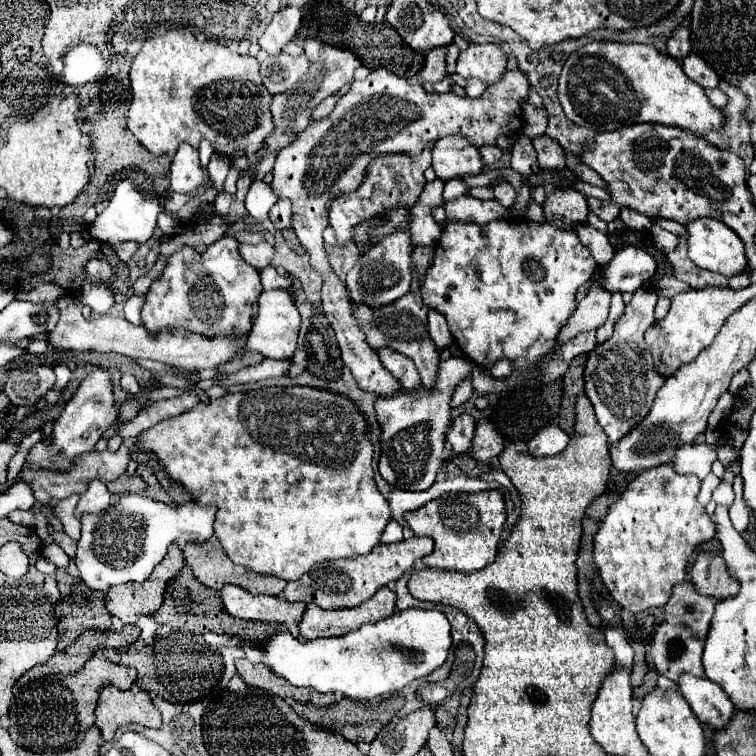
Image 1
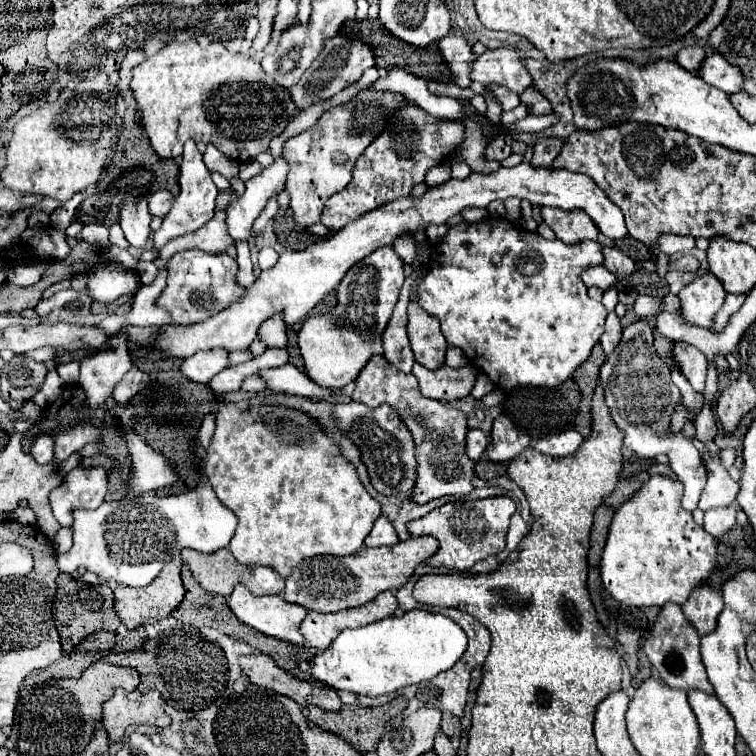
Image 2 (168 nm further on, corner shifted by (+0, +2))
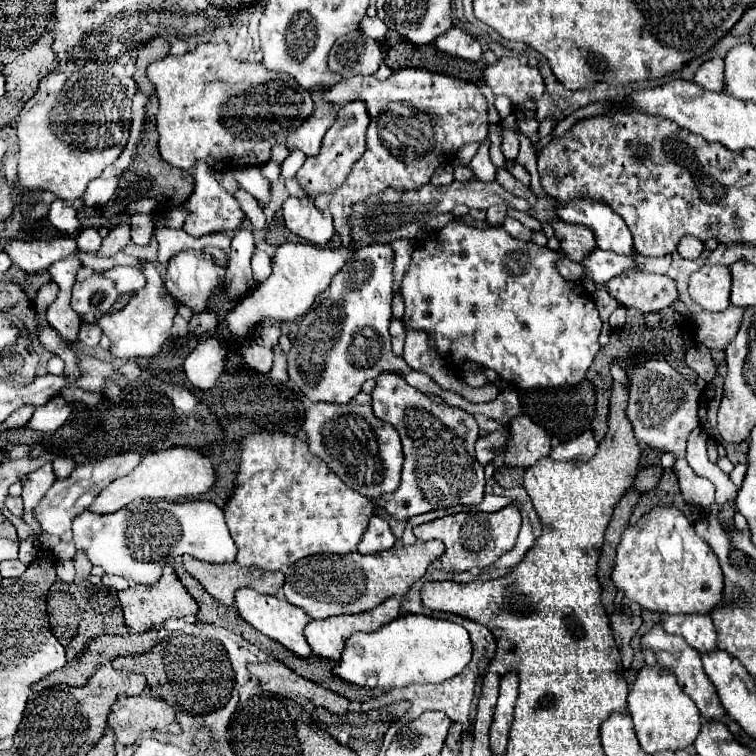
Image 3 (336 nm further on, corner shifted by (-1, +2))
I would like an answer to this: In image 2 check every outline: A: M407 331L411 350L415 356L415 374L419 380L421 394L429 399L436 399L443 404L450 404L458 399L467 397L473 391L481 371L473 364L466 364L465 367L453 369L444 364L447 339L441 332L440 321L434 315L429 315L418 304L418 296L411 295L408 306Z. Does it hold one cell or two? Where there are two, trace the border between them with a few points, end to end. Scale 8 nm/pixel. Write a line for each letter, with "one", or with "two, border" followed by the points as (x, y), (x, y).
A: two, border (416, 362), (432, 369), (439, 364), (444, 364)

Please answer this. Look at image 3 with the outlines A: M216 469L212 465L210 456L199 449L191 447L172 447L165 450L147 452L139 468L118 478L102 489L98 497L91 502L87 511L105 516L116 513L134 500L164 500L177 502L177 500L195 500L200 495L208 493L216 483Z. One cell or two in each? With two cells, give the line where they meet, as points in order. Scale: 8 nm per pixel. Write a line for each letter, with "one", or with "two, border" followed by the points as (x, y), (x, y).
A: one

